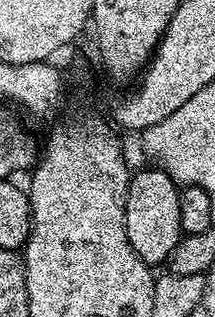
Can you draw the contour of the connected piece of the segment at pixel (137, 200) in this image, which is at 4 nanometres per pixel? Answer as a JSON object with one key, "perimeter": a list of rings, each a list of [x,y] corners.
{"perimeter":[[[136,169],[131,175],[125,204],[125,228],[129,244],[133,244],[133,252],[137,252],[148,266],[155,268],[158,262],[159,265],[166,263],[184,233],[181,228],[180,187],[163,170],[150,169]]]}

